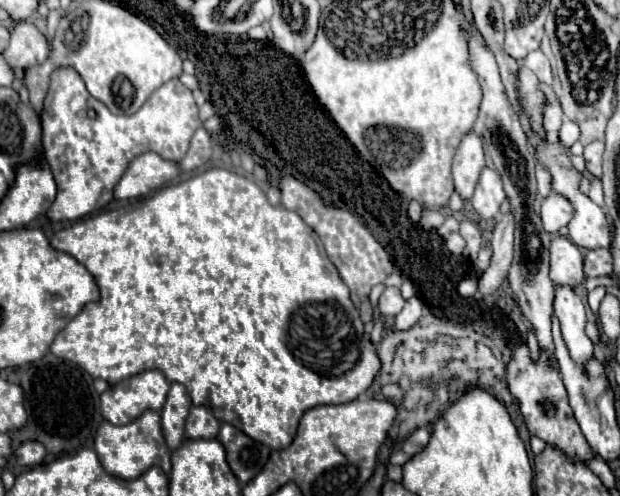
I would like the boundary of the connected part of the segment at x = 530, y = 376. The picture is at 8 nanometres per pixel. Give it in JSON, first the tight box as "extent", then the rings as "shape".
{"extent":[508,340,594,462],"shape":[[[520,340],[516,344],[512,344],[512,352],[514,352],[514,356],[508,364],[508,388],[510,388],[512,396],[518,400],[520,412],[524,416],[524,422],[526,422],[530,434],[540,436],[546,444],[558,446],[576,462],[590,460],[594,456],[592,448],[588,446],[584,434],[580,432],[580,426],[574,420],[572,408],[568,404],[568,394],[562,384],[562,376],[548,364],[548,354],[542,350],[538,364],[534,364],[530,358],[528,346]]]}

